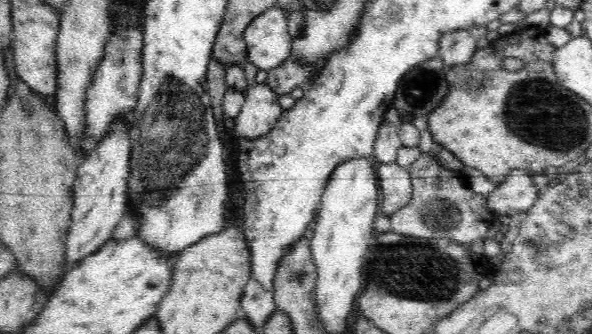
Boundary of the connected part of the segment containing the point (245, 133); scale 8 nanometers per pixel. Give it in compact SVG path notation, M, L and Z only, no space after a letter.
M265 82L247 90L241 112L234 119L237 138L254 139L268 133L284 111L279 105L279 97Z

